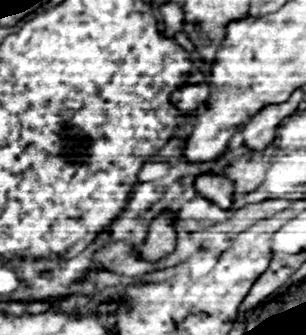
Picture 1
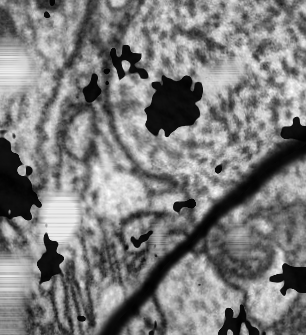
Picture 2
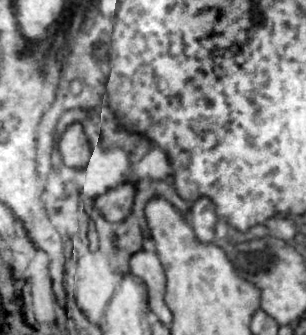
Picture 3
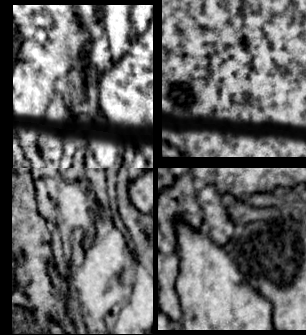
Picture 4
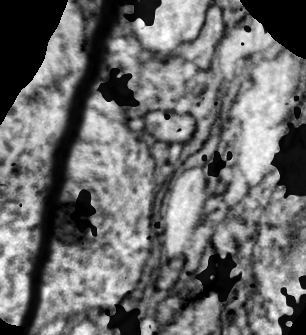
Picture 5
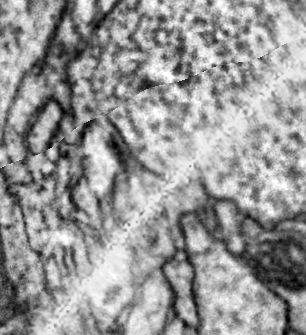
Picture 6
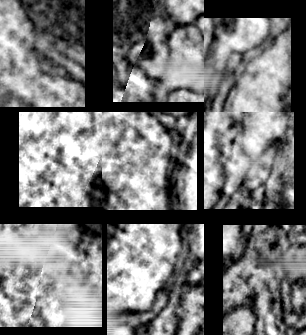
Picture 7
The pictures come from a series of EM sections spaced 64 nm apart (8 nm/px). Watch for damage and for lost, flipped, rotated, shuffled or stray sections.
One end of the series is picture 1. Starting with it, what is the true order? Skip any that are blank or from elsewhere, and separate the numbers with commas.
1, 3, 2, 6, 4, 5, 7

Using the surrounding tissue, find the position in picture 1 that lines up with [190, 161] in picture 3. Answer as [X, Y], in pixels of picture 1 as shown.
[145, 131]

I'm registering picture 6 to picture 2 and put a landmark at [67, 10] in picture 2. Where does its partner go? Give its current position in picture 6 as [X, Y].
[35, 15]

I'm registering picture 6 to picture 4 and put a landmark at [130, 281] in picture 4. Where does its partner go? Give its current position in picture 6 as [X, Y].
[141, 284]

